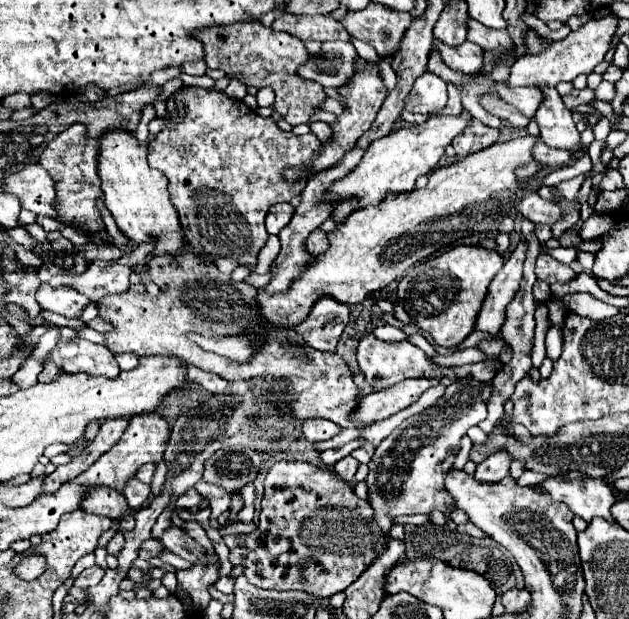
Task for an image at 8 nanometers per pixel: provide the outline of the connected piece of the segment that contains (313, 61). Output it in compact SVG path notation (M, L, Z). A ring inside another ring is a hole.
M326 42L322 44L320 54L314 54L304 66L298 68L298 74L306 80L322 84L324 88L340 88L354 72L354 58L358 58L358 52L352 42Z

